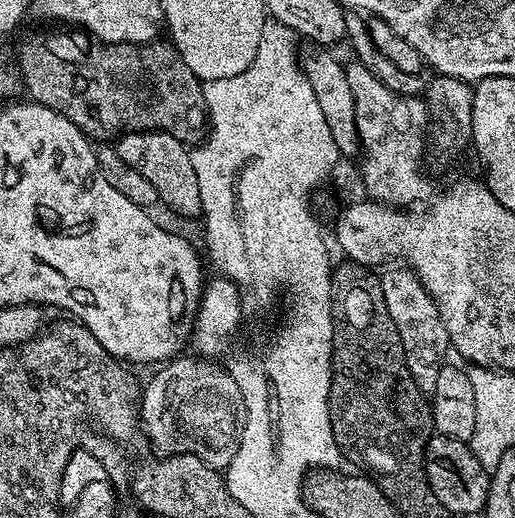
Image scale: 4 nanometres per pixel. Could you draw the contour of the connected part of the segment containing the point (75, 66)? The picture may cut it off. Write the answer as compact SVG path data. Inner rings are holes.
M64 30L68 32L48 32L43 36L42 33L36 32L24 45L20 48L20 72L22 84L28 87L28 92L33 101L42 106L46 106L50 110L58 110L58 114L62 114L66 118L70 118L70 122L74 122L74 126L78 126L83 130L85 136L96 142L104 142L109 138L119 137L125 132L147 132L155 130L158 132L169 132L171 136L177 136L182 141L192 142L197 139L196 132L203 133L206 128L206 109L204 107L204 90L202 82L190 70L190 66L186 66L186 62L176 51L171 43L153 42L150 44L105 44L103 40L89 34L84 30Z

